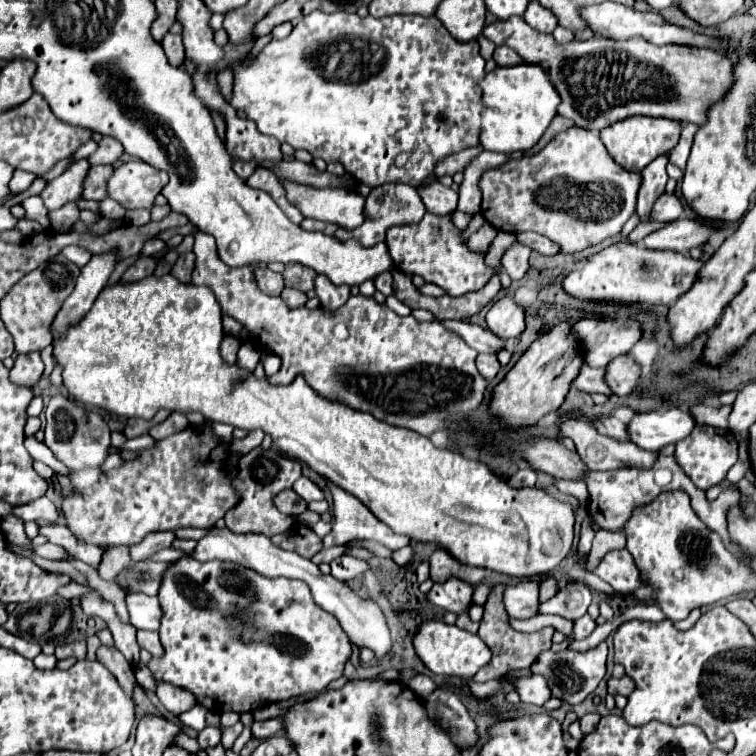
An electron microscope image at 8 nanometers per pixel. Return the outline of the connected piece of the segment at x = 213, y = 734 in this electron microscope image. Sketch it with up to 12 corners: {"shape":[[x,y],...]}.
{"shape":[[205,727],[199,733],[199,745],[203,749],[221,743],[221,731]]}

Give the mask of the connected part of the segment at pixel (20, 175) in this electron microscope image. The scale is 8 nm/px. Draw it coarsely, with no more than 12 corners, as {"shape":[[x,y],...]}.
{"shape":[[15,171],[9,181],[13,195],[25,191],[35,175],[29,171]]}

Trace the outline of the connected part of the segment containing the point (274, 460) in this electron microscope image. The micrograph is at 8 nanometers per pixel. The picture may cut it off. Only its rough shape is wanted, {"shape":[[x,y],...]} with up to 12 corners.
{"shape":[[263,447],[239,459],[243,499],[225,515],[233,533],[285,533],[293,519],[273,497],[301,463]]}

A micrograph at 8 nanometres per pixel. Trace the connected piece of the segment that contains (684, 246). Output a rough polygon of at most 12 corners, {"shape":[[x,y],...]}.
{"shape":[[677,219],[643,239],[647,249],[685,253],[705,245],[717,227]]}

